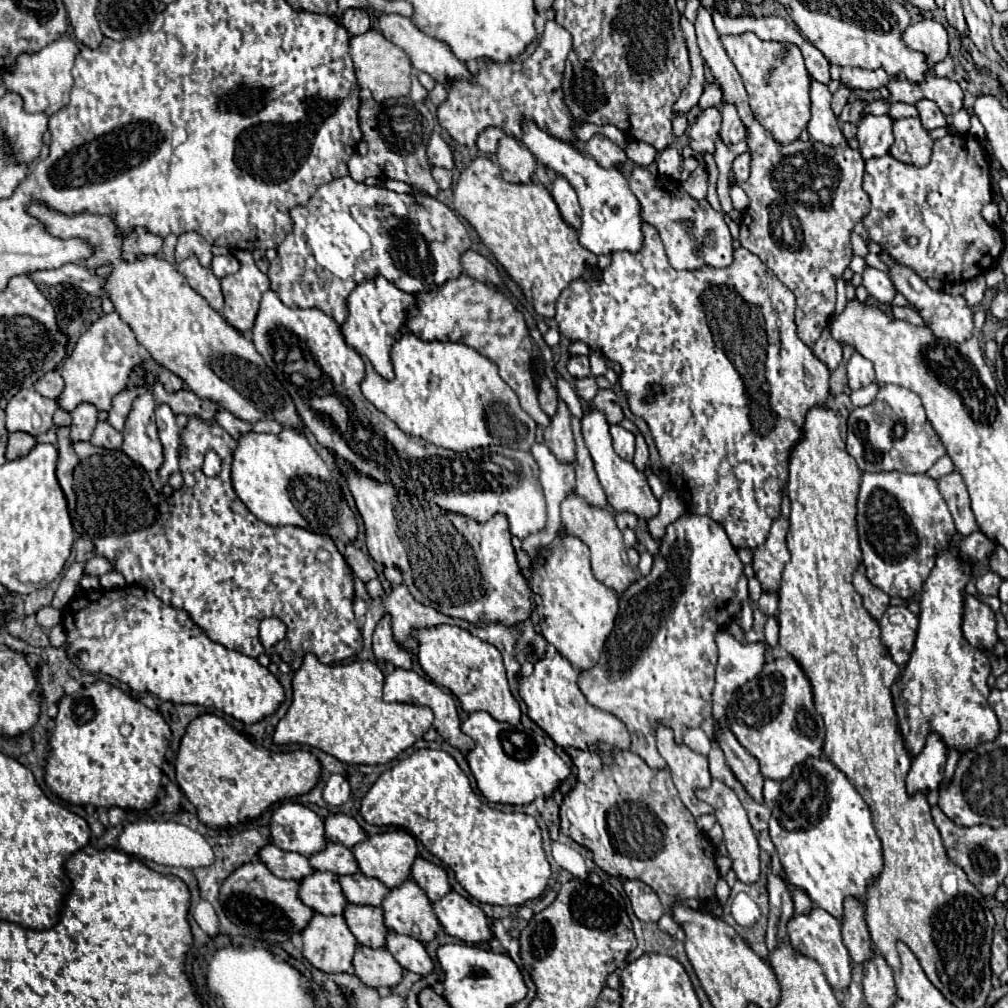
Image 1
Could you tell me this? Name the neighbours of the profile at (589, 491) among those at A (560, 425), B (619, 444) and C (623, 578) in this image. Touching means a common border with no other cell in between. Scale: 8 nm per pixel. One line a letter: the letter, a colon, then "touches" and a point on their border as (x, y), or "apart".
A: touches (573, 438)
B: apart
C: touches (589, 502)

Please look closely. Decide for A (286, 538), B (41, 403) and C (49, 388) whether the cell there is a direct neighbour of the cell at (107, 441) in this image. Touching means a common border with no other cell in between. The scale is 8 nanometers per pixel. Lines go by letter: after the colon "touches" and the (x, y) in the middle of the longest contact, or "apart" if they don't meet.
A: touches (104, 447)
B: apart
C: apart

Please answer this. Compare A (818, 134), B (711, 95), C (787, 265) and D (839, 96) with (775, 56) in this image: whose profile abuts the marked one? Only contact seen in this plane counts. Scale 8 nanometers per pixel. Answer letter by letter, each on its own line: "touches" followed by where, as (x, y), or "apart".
A: touches (810, 103)
B: apart
C: touches (749, 98)
D: apart

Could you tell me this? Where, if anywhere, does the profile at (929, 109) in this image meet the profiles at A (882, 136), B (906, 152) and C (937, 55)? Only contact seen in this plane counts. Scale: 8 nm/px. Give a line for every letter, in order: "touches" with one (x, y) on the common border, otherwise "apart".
A: apart
B: touches (922, 124)
C: apart

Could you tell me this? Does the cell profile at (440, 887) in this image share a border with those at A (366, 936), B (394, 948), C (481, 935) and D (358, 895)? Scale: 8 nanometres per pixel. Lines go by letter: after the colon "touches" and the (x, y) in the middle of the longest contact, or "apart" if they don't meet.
A: apart
B: apart
C: touches (442, 897)
D: apart

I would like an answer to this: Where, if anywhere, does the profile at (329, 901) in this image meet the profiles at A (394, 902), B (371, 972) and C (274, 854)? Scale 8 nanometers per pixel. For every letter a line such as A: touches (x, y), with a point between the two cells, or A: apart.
A: apart
B: apart
C: touches (307, 876)

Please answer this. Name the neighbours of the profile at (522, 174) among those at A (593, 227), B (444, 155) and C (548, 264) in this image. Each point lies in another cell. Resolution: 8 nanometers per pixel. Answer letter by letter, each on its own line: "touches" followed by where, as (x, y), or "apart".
A: touches (530, 151)
B: apart
C: touches (504, 178)

